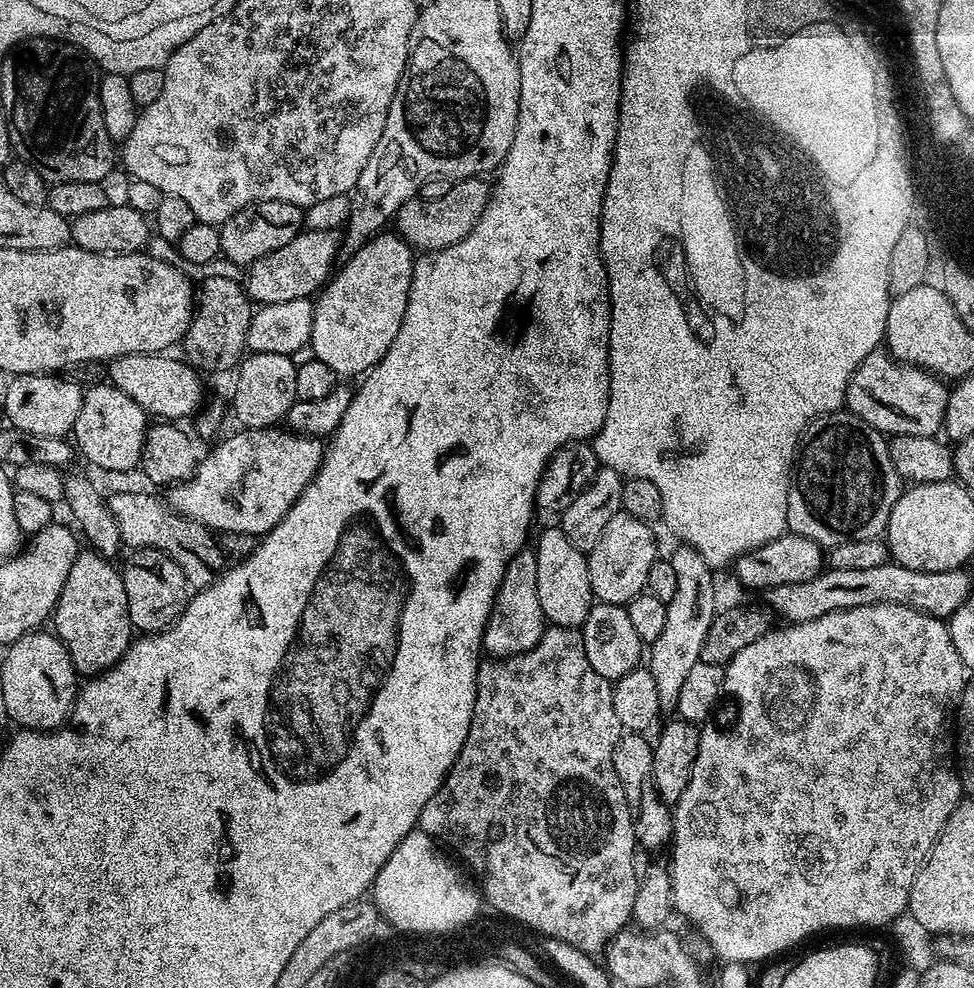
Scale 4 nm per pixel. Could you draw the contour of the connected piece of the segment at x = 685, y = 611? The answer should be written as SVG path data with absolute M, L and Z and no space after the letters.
M680 544L670 553L674 566L674 574L678 577L678 587L674 590L674 598L670 598L666 610L666 627L660 637L650 646L646 656L646 669L654 678L660 699L660 712L675 713L678 694L690 675L690 669L700 660L702 642L706 642L706 630L710 630L710 622L716 617L716 588L712 585L713 569L689 544Z

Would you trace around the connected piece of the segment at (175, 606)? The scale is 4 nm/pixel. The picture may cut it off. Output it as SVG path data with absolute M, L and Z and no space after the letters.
M137 548L122 564L126 586L126 606L133 629L140 634L163 632L184 613L190 599L190 585L182 574L178 562L166 553L153 548Z

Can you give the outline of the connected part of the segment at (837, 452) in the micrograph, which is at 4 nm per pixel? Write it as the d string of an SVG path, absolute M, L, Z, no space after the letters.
M847 410L827 412L812 421L800 436L794 467L788 478L787 531L810 538L821 546L877 538L887 529L890 510L894 510L894 502L898 502L901 491L902 481L898 470L894 470L894 462L890 462L885 433L871 428Z

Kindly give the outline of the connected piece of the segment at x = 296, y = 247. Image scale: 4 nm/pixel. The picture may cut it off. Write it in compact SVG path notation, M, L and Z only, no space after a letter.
M302 230L286 246L258 258L246 268L248 299L261 304L294 302L315 297L333 275L340 256L342 236L330 230Z

